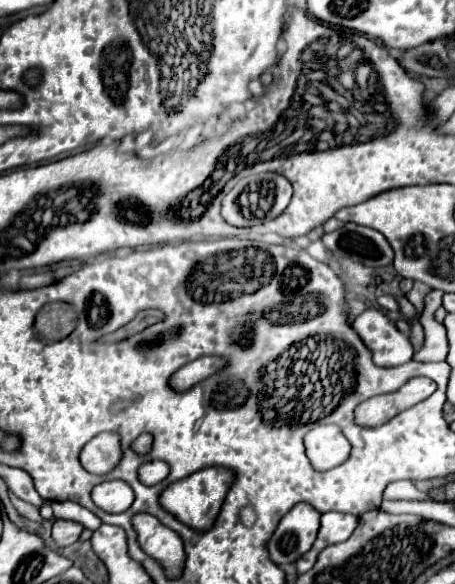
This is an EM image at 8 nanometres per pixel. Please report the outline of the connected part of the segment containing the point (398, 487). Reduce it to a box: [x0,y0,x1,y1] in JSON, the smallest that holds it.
[384,481,428,499]

